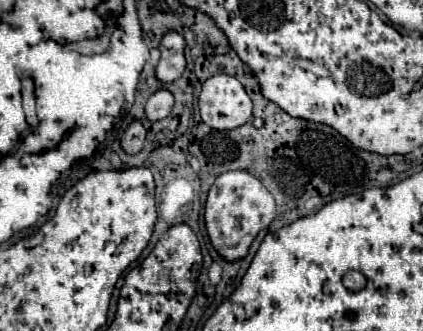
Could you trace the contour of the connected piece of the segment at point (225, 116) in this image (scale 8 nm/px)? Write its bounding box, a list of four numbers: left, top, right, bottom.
[199,75,251,131]

